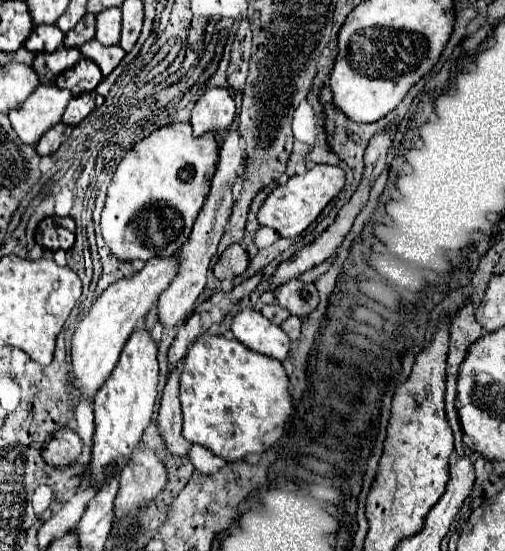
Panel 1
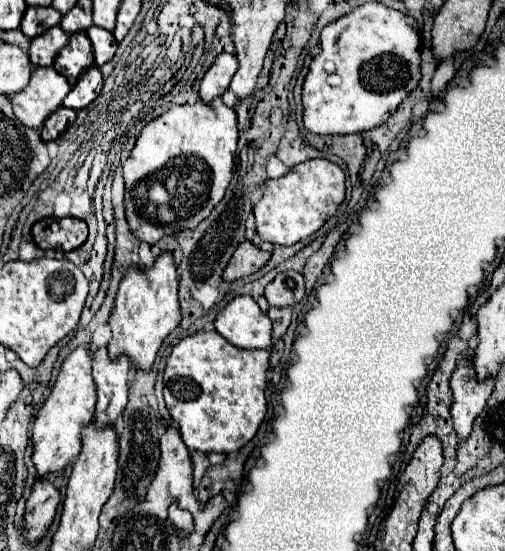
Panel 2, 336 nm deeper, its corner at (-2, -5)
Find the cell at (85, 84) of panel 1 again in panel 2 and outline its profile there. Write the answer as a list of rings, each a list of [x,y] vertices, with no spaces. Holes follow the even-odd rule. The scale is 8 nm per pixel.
[[[86,31],[72,33],[68,45],[58,53],[54,61],[54,69],[60,75],[64,75],[70,85],[76,85],[78,77],[92,65],[94,65],[94,53]]]

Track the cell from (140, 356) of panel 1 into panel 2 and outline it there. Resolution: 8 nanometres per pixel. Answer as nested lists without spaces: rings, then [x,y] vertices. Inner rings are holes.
[[[162,253],[148,269],[130,267],[120,281],[120,289],[108,321],[112,327],[112,339],[108,343],[110,357],[114,359],[126,353],[138,369],[150,371],[162,341],[170,331],[178,327],[180,319],[182,315],[178,303],[178,273],[172,253]]]

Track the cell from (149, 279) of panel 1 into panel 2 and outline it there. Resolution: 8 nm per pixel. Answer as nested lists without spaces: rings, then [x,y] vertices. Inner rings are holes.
[[[86,345],[76,347],[56,377],[50,397],[44,401],[32,425],[32,463],[36,469],[36,479],[44,479],[48,473],[60,473],[64,467],[78,457],[82,439],[82,425],[90,423],[96,409],[96,385],[92,379],[92,351]]]

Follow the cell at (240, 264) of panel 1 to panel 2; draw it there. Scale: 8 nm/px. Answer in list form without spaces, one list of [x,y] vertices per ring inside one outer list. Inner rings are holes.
[[[244,241],[238,245],[238,249],[234,251],[230,263],[224,269],[222,279],[224,281],[234,281],[234,279],[242,279],[248,277],[252,273],[256,273],[260,267],[264,267],[264,263],[270,259],[272,253],[262,251],[258,247],[254,247],[250,241]]]

